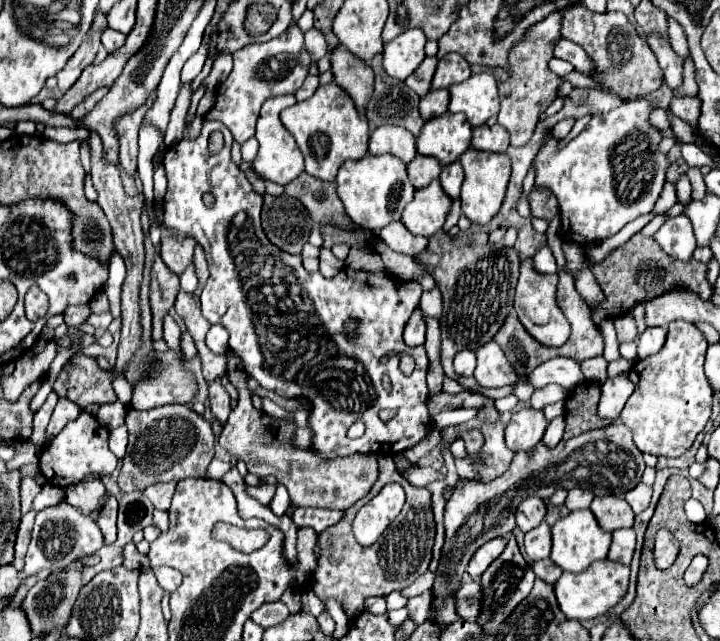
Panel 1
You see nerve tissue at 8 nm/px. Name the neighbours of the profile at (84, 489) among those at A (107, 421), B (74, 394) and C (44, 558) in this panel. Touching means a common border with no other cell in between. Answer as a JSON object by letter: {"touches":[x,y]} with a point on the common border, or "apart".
{"A":"apart","B":"apart","C":{"touches":[75,506]}}

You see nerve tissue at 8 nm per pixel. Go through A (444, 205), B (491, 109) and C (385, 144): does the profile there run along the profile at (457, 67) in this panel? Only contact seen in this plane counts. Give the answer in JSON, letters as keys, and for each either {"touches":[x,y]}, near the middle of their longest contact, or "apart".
{"A":"apart","B":{"touches":[459,82]},"C":"apart"}

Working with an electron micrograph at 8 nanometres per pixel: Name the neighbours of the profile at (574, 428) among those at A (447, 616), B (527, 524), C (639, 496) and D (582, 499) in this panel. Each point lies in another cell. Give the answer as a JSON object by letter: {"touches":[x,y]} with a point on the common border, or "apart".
{"A":{"touches":[588,431]},"B":"apart","C":"apart","D":"apart"}

